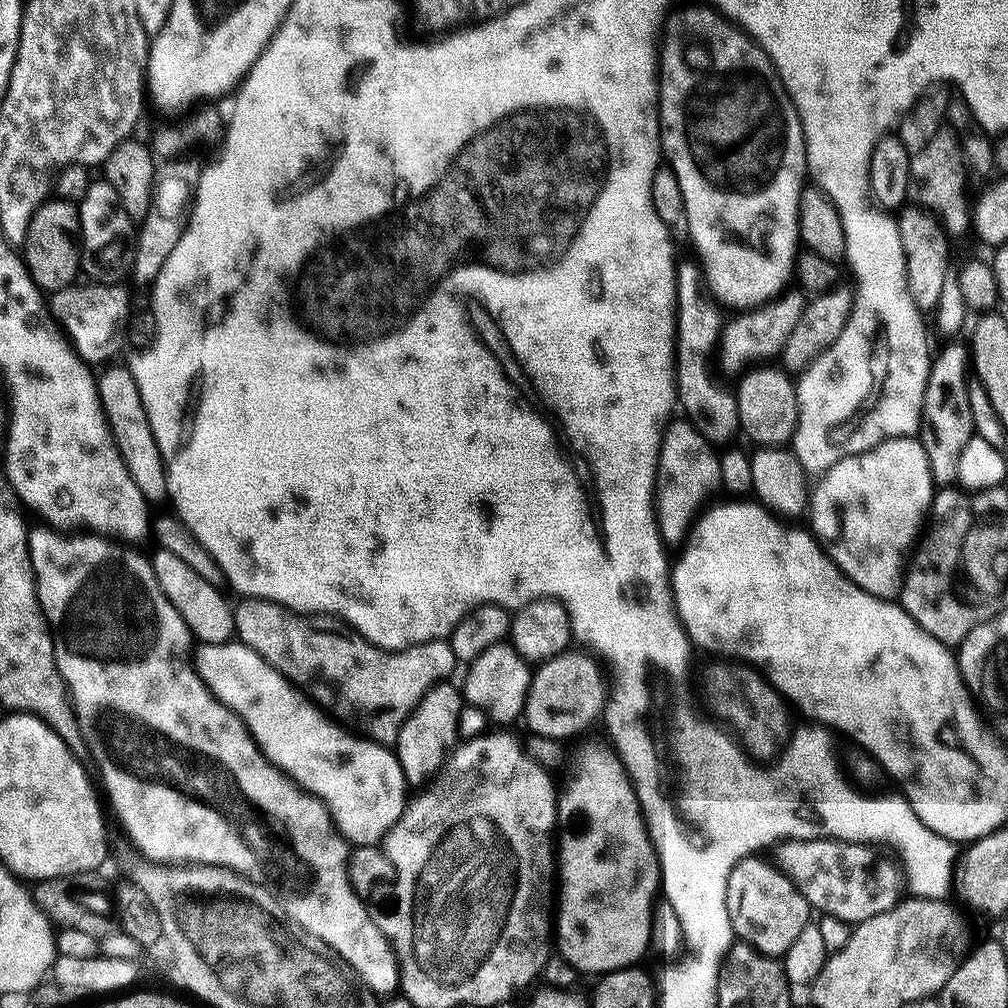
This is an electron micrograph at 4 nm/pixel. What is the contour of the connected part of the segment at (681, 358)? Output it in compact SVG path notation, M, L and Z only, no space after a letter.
M681 263L676 269L676 394L677 397L688 403L689 414L687 413L687 415L690 417L691 423L695 424L696 429L702 434L702 438L706 438L713 446L719 446L719 444L728 446L735 441L732 439L735 438L736 432L738 436L741 431L740 415L735 395L729 389L727 392L726 389L719 388L708 374L708 364L704 359L711 350L713 353L714 347L720 339L722 319L720 320L719 314L715 312L717 309L707 299L704 301L700 297L700 288L702 292L702 274L697 265Z

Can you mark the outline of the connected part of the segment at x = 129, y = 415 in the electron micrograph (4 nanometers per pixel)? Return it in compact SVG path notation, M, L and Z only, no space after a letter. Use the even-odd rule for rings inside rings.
M131 367L108 368L99 373L96 389L102 402L102 410L108 419L114 442L120 451L120 457L126 462L126 470L130 470L130 478L134 478L134 486L142 490L149 502L167 501L168 470L166 457L158 450L158 442L154 438L154 430L150 430L150 418L144 409L142 394L138 394L138 382L134 382Z

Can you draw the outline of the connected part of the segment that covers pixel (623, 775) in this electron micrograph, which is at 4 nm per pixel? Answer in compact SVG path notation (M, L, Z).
M584 748L576 756L576 765L572 768L572 777L565 782L564 788L558 792L558 915L554 920L554 940L558 945L559 955L566 962L570 962L577 973L617 972L619 968L633 967L644 956L644 951L649 951L652 939L652 909L658 896L660 883L660 861L656 859L656 847L648 836L648 826L644 823L644 816L640 813L640 803L636 797L636 789L624 766L615 751L604 748Z

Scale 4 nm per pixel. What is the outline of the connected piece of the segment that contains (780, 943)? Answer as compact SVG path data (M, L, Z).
M745 858L739 860L730 870L726 886L726 910L730 914L733 933L743 943L755 948L760 954L780 958L791 944L798 939L798 934L810 923L810 905L806 898L782 874L775 863L764 860Z

